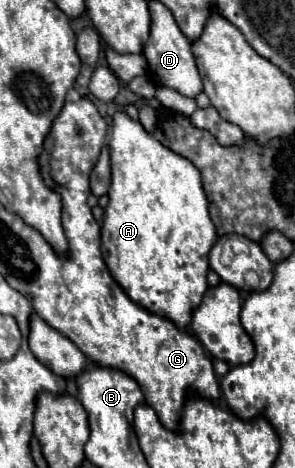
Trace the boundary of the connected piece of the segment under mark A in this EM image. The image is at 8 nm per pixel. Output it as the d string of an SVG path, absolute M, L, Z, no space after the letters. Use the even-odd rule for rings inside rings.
M125 113L113 115L109 151L109 203L101 223L101 251L105 265L133 303L159 317L167 315L167 319L173 321L179 329L187 329L193 317L193 309L201 303L201 297L207 291L209 251L217 241L215 227L207 211L209 201L201 185L201 175L189 159L173 153L171 149L165 149L141 127L141 123L129 119Z

